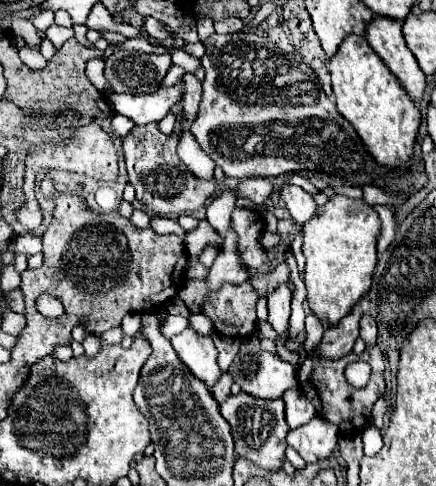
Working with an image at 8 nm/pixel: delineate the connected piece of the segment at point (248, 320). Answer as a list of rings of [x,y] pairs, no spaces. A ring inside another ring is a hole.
[[[248,282],[242,286],[226,286],[210,292],[202,302],[202,312],[212,320],[214,328],[222,336],[244,340],[256,328],[256,298]]]

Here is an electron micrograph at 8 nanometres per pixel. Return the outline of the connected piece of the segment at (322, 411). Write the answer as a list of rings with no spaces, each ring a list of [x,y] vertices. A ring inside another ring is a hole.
[[[378,346],[366,348],[360,356],[350,352],[342,358],[338,358],[338,360],[324,360],[324,358],[318,358],[318,356],[306,356],[306,360],[298,366],[298,384],[300,384],[302,392],[312,398],[310,402],[314,404],[318,418],[324,418],[324,420],[336,424],[340,434],[356,434],[366,426],[366,422],[370,420],[374,402],[384,394],[384,388],[386,388],[384,364],[386,364],[386,358],[384,358],[384,354]],[[354,360],[364,360],[372,366],[372,378],[370,378],[368,386],[360,388],[360,390],[352,388],[344,378],[346,362],[354,362]],[[304,374],[306,374],[306,388],[304,388]]]

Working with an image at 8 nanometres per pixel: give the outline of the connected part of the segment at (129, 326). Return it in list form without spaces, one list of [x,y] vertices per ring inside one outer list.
[[[128,314],[121,322],[121,328],[125,335],[134,337],[140,331],[140,314]]]

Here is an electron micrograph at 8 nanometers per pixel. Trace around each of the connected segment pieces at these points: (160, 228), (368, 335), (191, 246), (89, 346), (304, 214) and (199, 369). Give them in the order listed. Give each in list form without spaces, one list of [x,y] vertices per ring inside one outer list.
[[[152,218],[152,230],[158,232],[158,234],[168,234],[168,232],[174,232],[180,224],[170,220],[170,218]]]
[[[364,314],[364,320],[360,320],[360,338],[366,342],[366,346],[374,346],[376,344],[376,322],[372,320],[372,316]]]
[[[200,220],[200,224],[186,234],[186,250],[190,256],[198,256],[206,246],[222,246],[220,234],[208,224],[208,220]]]
[[[86,334],[86,338],[82,340],[82,346],[84,346],[84,352],[88,356],[96,356],[96,352],[100,350],[100,342],[102,338],[98,334]]]
[[[282,186],[280,198],[286,202],[286,208],[290,210],[290,216],[298,224],[308,222],[316,214],[318,206],[316,206],[312,194],[308,194],[306,190],[302,190],[298,186]]]
[[[188,326],[178,336],[172,336],[170,342],[178,358],[188,366],[188,370],[208,388],[214,388],[214,384],[222,376],[222,370],[218,368],[218,362],[216,362],[218,352],[212,344],[212,338],[200,336]]]

